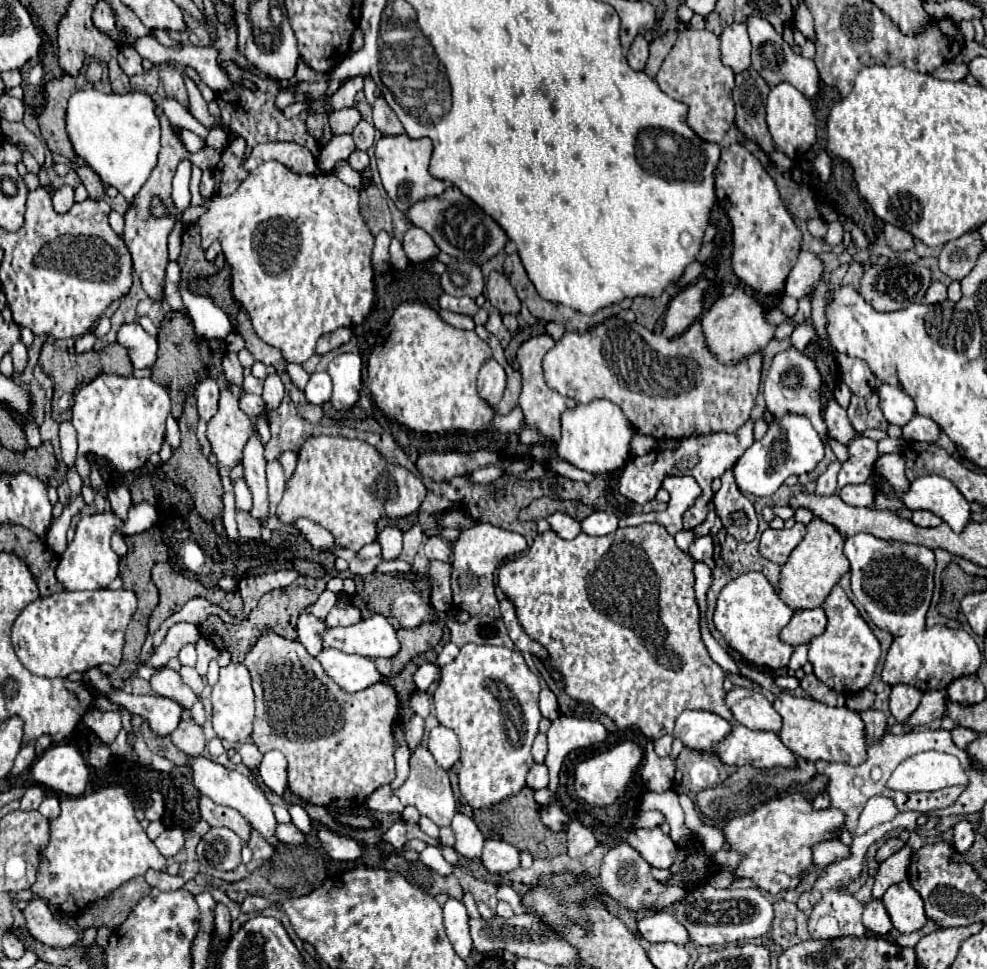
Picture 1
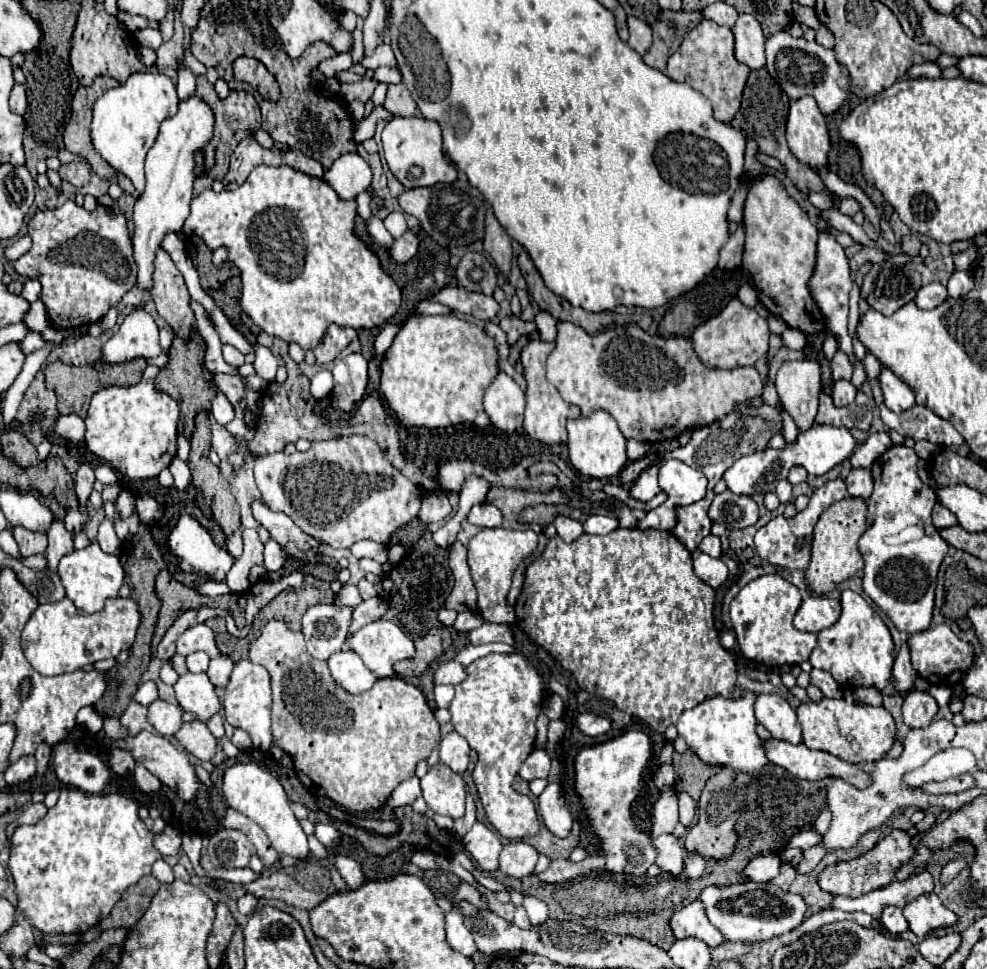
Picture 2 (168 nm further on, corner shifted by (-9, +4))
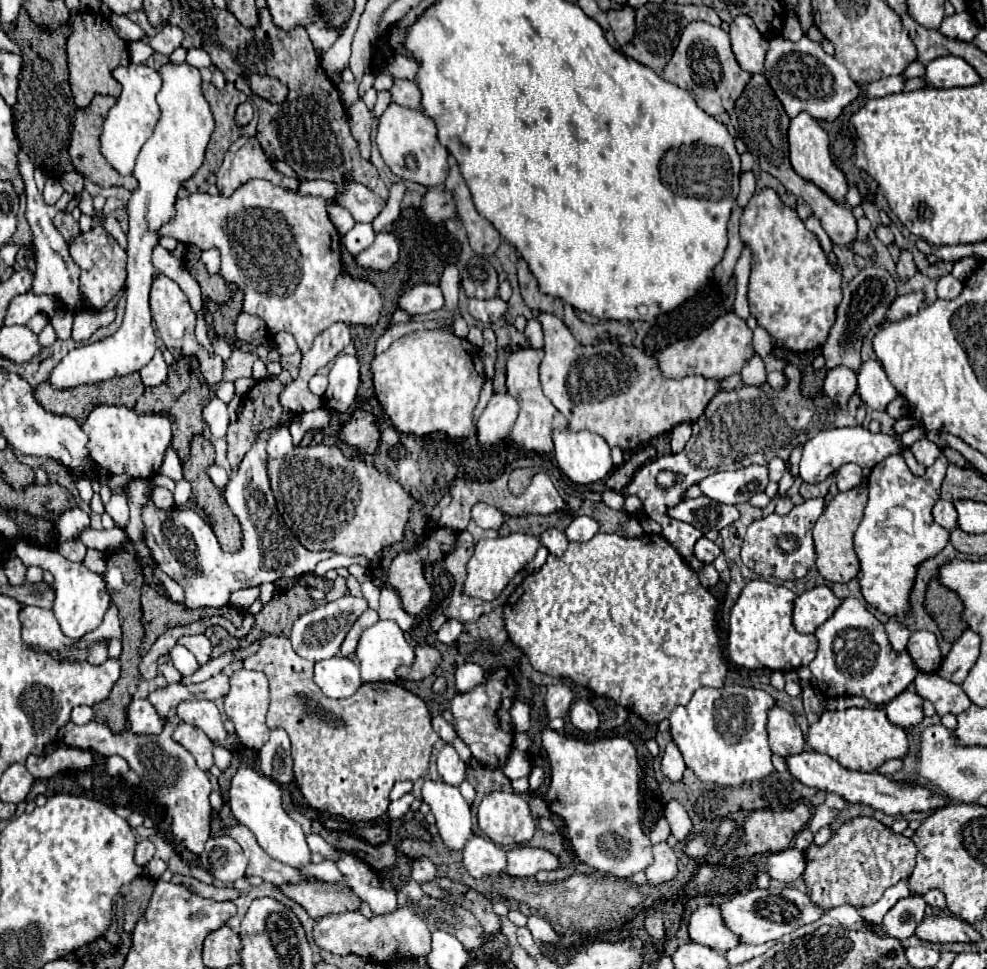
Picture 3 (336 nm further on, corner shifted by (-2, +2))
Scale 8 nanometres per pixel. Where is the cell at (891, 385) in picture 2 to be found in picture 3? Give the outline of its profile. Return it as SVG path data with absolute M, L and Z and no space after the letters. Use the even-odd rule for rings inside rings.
M878 360L862 364L858 372L858 394L872 410L886 410L886 406L898 398L898 390L890 384Z

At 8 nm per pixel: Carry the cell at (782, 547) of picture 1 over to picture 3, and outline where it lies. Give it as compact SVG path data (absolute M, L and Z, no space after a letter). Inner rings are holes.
M810 498L804 504L794 506L788 516L770 514L762 520L752 522L742 542L742 562L764 578L780 578L780 580L804 578L816 560L810 530L822 512L824 512L824 498Z

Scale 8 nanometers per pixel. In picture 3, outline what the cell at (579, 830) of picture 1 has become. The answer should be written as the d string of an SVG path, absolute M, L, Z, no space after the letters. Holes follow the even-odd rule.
M518 846L506 852L506 868L504 872L510 876L526 878L534 876L538 870L556 870L560 866L558 856L530 846Z

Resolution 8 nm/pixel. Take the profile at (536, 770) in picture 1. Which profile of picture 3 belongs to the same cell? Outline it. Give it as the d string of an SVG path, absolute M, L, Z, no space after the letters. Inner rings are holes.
M512 750L512 754L510 754L506 766L502 768L502 772L504 772L510 780L530 776L530 770L532 770L530 758L528 758L526 752L520 752L520 750Z

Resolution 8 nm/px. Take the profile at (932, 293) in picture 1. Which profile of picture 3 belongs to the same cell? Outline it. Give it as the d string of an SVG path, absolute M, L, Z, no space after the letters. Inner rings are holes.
M910 292L910 294L898 296L894 300L894 304L890 306L890 312L888 312L886 320L902 320L910 314L916 314L922 308L924 302L926 302L924 292Z

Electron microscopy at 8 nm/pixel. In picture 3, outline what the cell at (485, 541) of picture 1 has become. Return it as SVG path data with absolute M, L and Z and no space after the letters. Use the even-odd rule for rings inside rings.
M524 532L498 536L498 538L486 538L476 542L474 554L468 560L468 576L466 576L464 592L480 600L496 600L500 592L504 590L504 586L514 578L514 574L520 572L534 558L538 546L540 546L540 540Z

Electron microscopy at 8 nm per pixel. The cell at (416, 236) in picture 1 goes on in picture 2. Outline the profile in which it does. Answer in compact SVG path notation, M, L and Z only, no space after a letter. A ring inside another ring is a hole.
M407 230L403 236L399 236L399 238L393 240L393 244L387 248L387 252L389 252L389 256L391 256L393 262L405 264L405 262L409 262L417 254L417 248L419 248L417 236Z

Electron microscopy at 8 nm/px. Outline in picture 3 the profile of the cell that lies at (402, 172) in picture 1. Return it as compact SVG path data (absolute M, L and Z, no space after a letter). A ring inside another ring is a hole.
M390 104L378 120L376 146L392 174L402 180L418 182L422 186L440 186L448 176L448 152L436 138L436 126L432 118L424 116L422 110L410 110L398 104Z

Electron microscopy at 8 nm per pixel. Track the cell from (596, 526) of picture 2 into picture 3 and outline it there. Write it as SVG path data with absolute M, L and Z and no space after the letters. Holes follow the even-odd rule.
M578 516L572 520L572 524L566 528L568 540L578 540L578 542L588 542L594 534L598 534L600 524L588 516Z

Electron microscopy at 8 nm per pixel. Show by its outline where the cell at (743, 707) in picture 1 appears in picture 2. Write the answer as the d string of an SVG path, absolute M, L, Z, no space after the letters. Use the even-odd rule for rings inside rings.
M759 694L755 702L755 716L773 738L787 740L791 744L801 742L801 724L789 702L777 694Z

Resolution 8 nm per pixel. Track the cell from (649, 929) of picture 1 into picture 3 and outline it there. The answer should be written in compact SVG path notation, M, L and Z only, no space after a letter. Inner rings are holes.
M700 906L696 908L690 918L688 918L688 934L692 942L710 946L712 950L726 952L734 946L738 946L738 936L730 932L724 924L722 918L718 916L716 906Z

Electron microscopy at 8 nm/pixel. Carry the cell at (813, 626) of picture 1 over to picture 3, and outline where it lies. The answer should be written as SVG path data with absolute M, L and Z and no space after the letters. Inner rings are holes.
M818 586L800 594L794 602L794 628L802 634L816 632L816 628L834 614L840 602L842 600L836 598L828 586Z

